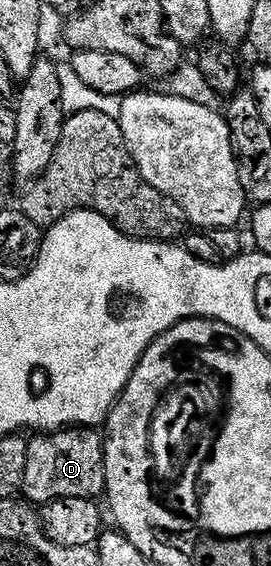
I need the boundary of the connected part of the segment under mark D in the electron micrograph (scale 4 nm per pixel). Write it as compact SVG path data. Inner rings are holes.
M72 427L38 433L27 442L26 452L28 465L24 465L21 494L31 504L45 505L57 499L97 500L106 490L104 439L97 430Z

